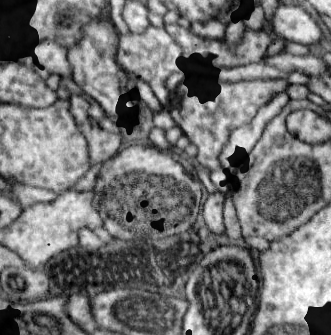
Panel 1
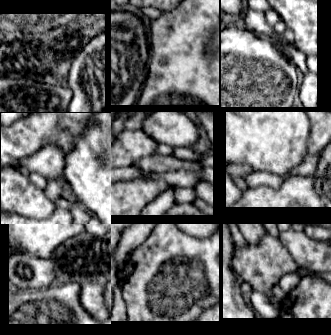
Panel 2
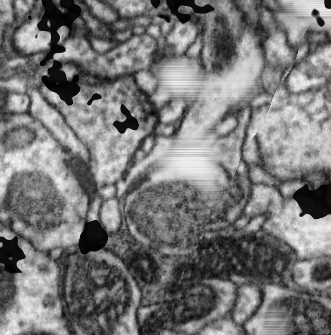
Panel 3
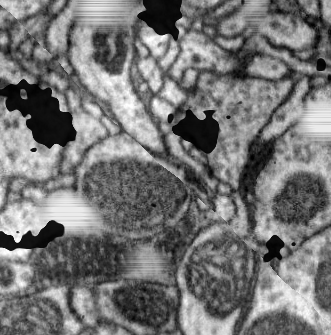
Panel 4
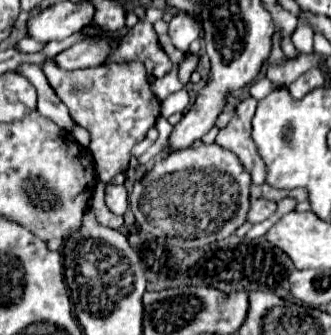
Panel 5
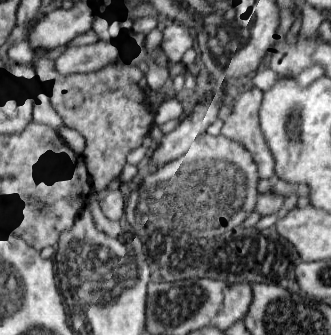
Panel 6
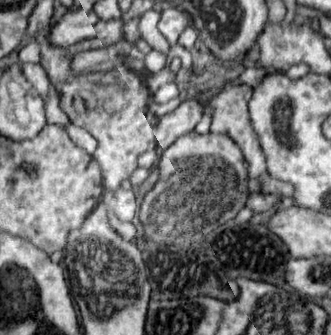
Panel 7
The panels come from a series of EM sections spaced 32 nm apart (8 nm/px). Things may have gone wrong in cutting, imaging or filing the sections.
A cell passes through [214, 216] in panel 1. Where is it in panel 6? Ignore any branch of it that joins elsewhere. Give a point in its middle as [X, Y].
[111, 202]

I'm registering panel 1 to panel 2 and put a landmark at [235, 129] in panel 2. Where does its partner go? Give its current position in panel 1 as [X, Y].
[10, 146]

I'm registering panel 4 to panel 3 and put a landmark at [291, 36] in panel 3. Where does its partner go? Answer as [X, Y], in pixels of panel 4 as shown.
[42, 34]

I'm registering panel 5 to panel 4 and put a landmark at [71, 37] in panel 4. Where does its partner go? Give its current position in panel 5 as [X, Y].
[268, 29]

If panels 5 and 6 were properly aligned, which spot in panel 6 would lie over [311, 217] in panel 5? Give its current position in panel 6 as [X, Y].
[316, 209]

